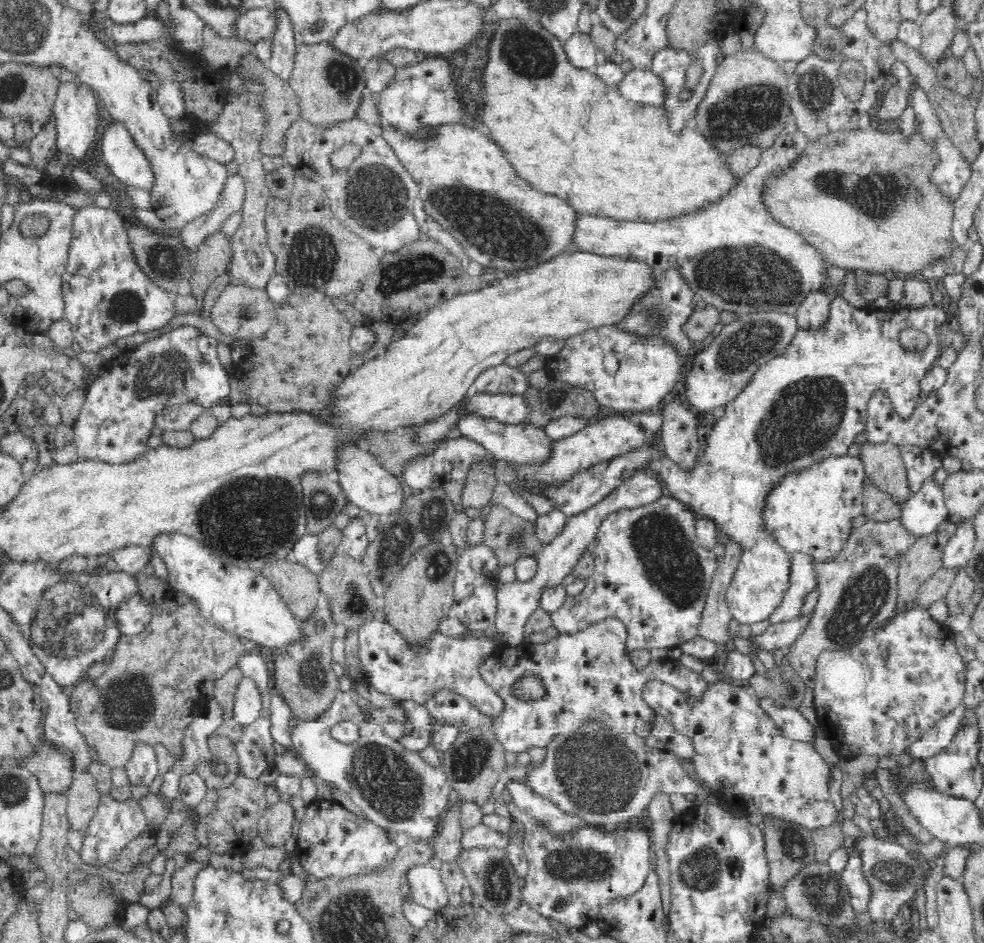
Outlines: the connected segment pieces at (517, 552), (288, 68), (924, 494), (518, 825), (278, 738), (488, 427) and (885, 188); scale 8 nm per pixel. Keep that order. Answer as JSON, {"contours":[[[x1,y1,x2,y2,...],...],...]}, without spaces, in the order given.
{"contours":[[[492,504,491,508,484,512,483,519,486,519,486,528,482,544,488,544,496,552,500,564,514,564,522,555,535,556,535,552,544,545,536,538,534,525,530,521,513,514,504,506]],[[277,7,274,13,278,15,278,28,274,32,271,41,271,57,266,61,270,72,284,82,289,82,294,70,294,60,296,56,295,34,291,27,289,18]],[[931,477,901,506,900,526,918,536,932,534,949,517,942,485]],[[511,818,511,825,506,831,494,831,480,822,468,830,463,830,461,848,469,849,477,846,478,848,505,849,512,840,520,839,522,826,522,822]],[[272,689,271,693,270,735,272,735,272,740,278,742,280,746,284,746,285,750,290,750,290,752,296,754,289,726,292,713,290,713,290,709,287,708,286,703,282,701,282,697,278,695,276,689]],[[469,391,452,408,455,409,455,414,457,414,456,427,463,436,482,444,492,454,496,463,503,460,515,464,528,464,528,462,540,464,540,462,546,460,552,440,543,428,532,424,502,424,496,418,486,418,474,413,474,411,468,411,464,402,468,400,470,395,472,395,472,391]],[[900,122,898,126,894,128,876,128,871,126,865,128,863,131,857,131,853,129,842,129,842,132,831,132,828,136,821,136,816,141,810,141,810,146,806,148,804,154,800,156,800,160,794,167,782,174,770,180,770,183,765,189,765,202,767,208,774,216,777,222,780,222,786,227,794,229,801,236,805,236,807,242,812,244,834,267,840,267,843,269,850,269,852,271,856,268,865,270,868,273,880,273,888,275,890,277,900,276,900,278,914,277,922,274,925,268,930,266,930,262,944,262,948,260,954,252,958,249,958,244,953,236,952,224,954,221,954,201,951,200,951,196,946,194,940,189,940,186,931,180,938,162,940,162,940,155,938,155,938,149,934,145,932,139,928,139,920,127,920,123,914,123,914,130,906,136]]]}

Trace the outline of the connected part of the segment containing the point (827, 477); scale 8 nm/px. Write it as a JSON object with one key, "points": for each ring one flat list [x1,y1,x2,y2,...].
{"points":[[830,456,827,460,821,460,810,464,805,471,794,472,788,475,770,492,766,498,764,519,772,536,778,544,787,552,801,552,810,556,814,565,828,564,838,558,838,554,844,550,846,542,850,540,853,530,852,519,865,513,863,503,863,488,867,481,864,464,860,457,856,456]]}

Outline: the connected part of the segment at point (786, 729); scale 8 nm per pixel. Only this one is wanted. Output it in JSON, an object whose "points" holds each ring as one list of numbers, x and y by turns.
{"points":[[760,701,761,707,775,721,780,728,785,739,794,742,804,742,814,744,816,742,815,726,808,722,806,716,794,708,776,708,772,705,772,701]]}

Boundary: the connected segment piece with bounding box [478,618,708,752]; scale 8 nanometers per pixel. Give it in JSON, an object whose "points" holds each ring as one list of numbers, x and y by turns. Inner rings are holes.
{"points":[[610,618,604,619,596,624,592,624,588,628,576,632,574,634,560,634,558,637,552,639,550,642,544,644,534,644,528,641,524,641,523,643,518,643,517,645,512,645,510,643,503,643,499,646,496,646,494,652,488,654,484,660,481,660,478,663,478,673,480,673,480,677,482,677,482,681,488,684,494,693,498,695,500,699,503,701,503,712,496,717,492,717,490,720,490,726,486,726,486,729,492,729,492,733,494,733,494,737,498,742,501,742,501,745,508,750,508,752,524,752,524,750,529,750,531,747,545,747,547,742,554,738,556,734,570,734,570,732,575,732,582,724,593,723,598,726,598,731,602,731,604,728,610,728,610,731,613,732,622,732,626,734,632,734,635,736,642,736,642,738,647,738,650,736,650,732,652,730,652,722,654,722,654,710,650,709,646,705,646,702,643,700,643,687,650,680,662,680,663,682,668,682,672,684,679,692,688,693,691,697,699,697,702,696,702,692,706,690,708,682,704,680,701,676,701,673,688,671,688,669,682,667,678,662,666,659,661,660,658,663,656,661,652,661,649,666,643,670,636,670,633,664,631,663,630,656,627,654,625,644,627,640,627,630,624,626,624,623,621,620],[526,676,536,676,536,678,540,678,542,680,542,684,544,684,544,696,542,698,530,698,530,700,522,700,522,698,518,698,516,694,514,694,514,686,522,680,522,678,526,678]]}

